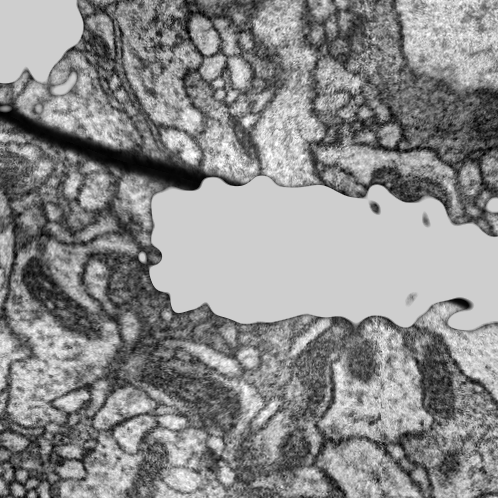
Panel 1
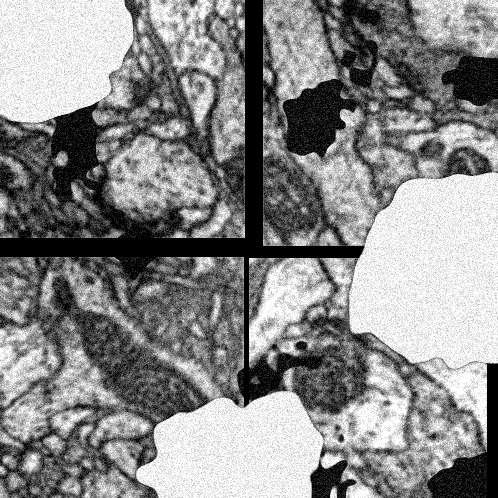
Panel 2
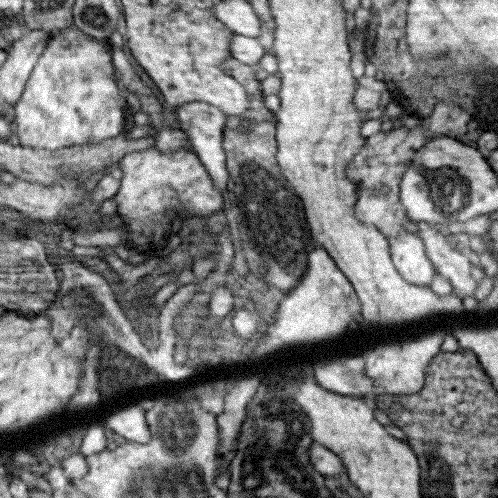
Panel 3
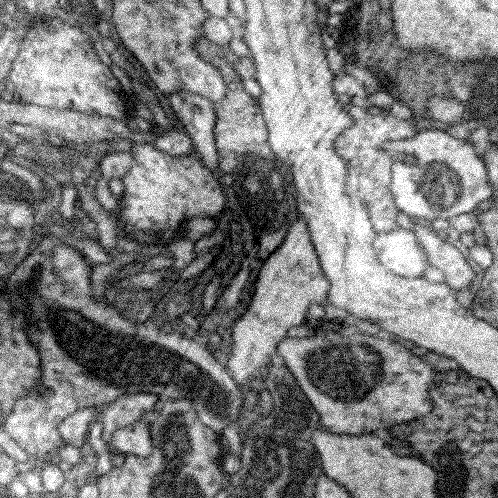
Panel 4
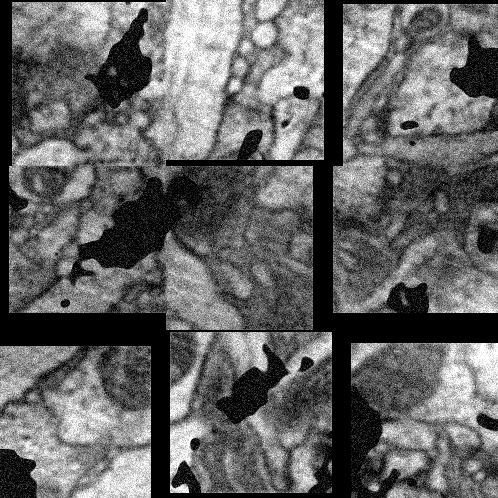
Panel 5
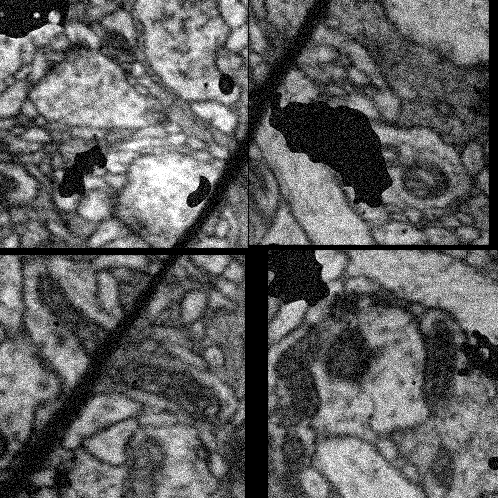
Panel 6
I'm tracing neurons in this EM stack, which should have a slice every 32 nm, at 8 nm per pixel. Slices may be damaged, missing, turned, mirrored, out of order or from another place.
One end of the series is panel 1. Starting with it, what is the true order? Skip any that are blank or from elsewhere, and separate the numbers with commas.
1, 6, 2, 4, 5, 3

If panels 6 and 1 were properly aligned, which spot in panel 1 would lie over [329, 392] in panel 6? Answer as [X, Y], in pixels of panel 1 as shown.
[343, 391]

